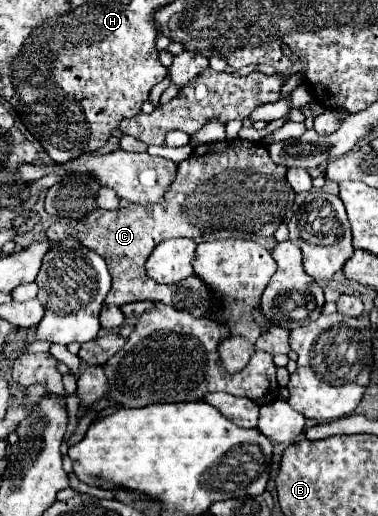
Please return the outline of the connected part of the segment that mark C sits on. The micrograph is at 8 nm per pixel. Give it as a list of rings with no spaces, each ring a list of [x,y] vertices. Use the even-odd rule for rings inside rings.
[[[244,139],[218,141],[196,147],[190,159],[178,165],[174,183],[158,203],[128,205],[116,211],[96,209],[70,231],[80,235],[84,247],[90,247],[104,257],[112,275],[112,289],[106,295],[106,303],[122,307],[132,301],[160,301],[194,317],[210,317],[220,309],[214,291],[196,275],[178,285],[156,283],[144,269],[150,251],[166,239],[194,239],[216,229],[236,229],[270,237],[290,211],[294,195],[296,193],[286,181],[286,167],[270,161],[266,145]]]

